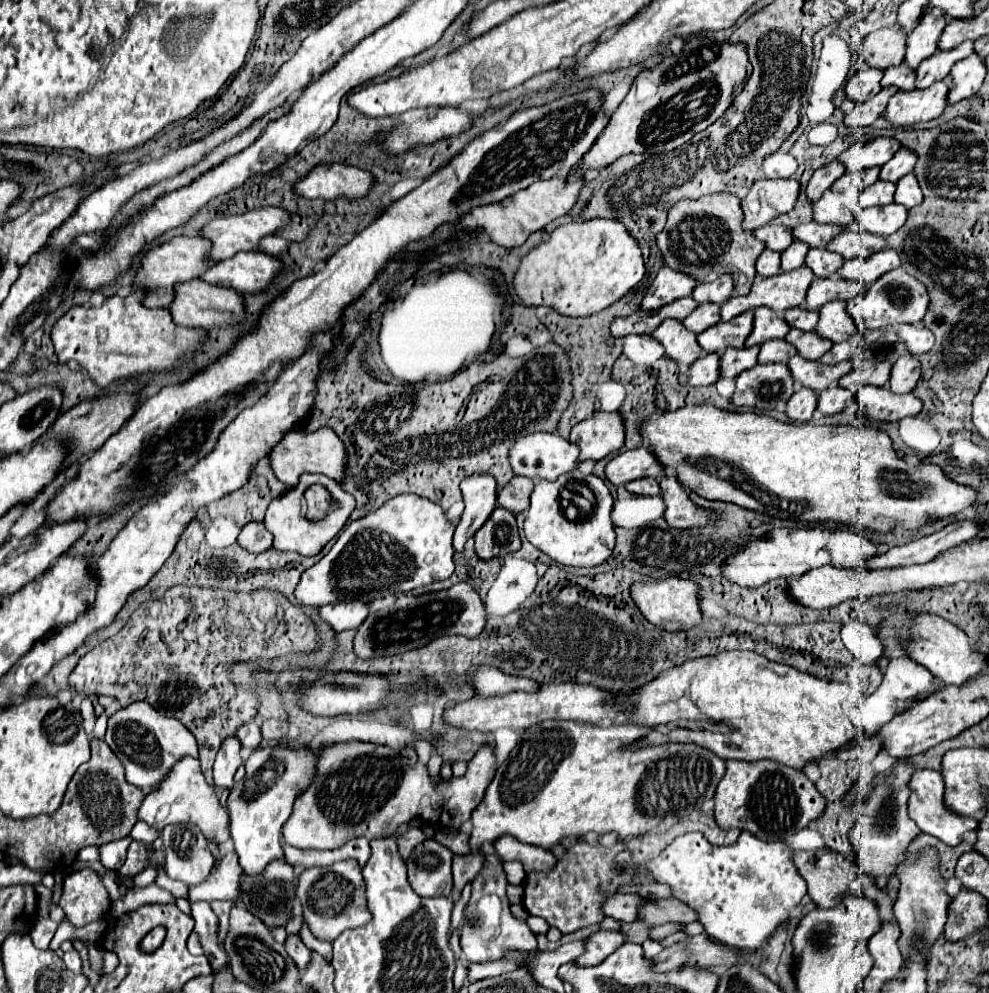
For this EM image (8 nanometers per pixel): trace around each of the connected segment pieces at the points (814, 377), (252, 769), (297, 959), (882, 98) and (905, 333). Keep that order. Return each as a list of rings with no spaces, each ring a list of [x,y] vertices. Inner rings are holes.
[[[794,355],[788,361],[788,369],[790,369],[790,375],[796,385],[808,387],[808,389],[820,393],[822,389],[834,385],[852,367],[848,361],[842,361],[838,365],[824,365],[820,361],[802,361],[802,357]]]
[[[286,745],[282,747],[282,753],[270,747],[256,749],[246,761],[246,775],[240,783],[234,785],[228,797],[230,831],[244,873],[258,875],[270,861],[284,859],[280,845],[282,825],[292,815],[294,799],[310,787],[310,781],[316,775],[316,765],[314,765],[316,757],[318,749],[310,745],[306,747]]]
[[[288,937],[286,951],[288,951],[288,955],[292,957],[292,961],[296,963],[296,967],[300,971],[304,971],[308,967],[308,963],[310,963],[310,951],[306,949],[306,945],[302,943],[300,937]]]
[[[882,89],[878,95],[874,95],[870,101],[856,105],[852,113],[848,113],[844,117],[844,125],[850,129],[864,129],[868,125],[872,125],[886,109],[888,99],[896,93],[896,89]]]
[[[918,323],[918,325],[898,325],[896,333],[898,333],[900,341],[904,343],[908,355],[928,353],[930,347],[934,345],[934,335],[922,323]]]

